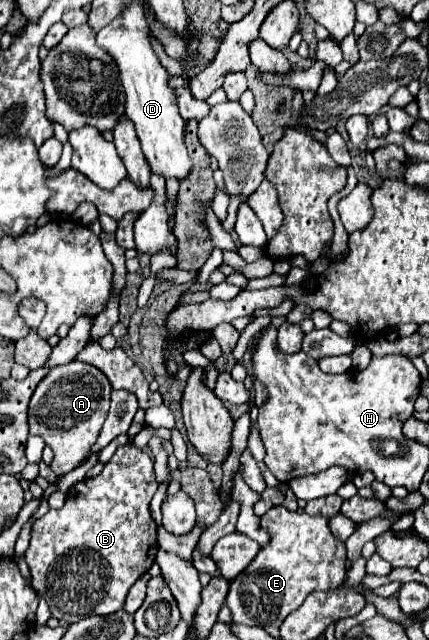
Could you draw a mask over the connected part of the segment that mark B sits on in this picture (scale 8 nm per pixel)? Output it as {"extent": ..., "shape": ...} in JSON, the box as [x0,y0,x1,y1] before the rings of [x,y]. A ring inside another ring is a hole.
{"extent":[25,440,157,624],"shape":[[[129,440],[125,446],[115,450],[99,476],[85,478],[69,488],[65,506],[61,510],[49,510],[43,518],[33,522],[25,560],[31,570],[33,588],[45,598],[51,614],[57,620],[73,624],[89,614],[107,616],[123,608],[129,586],[133,586],[133,582],[155,562],[157,524],[149,512],[155,492],[157,478],[153,472],[153,460],[147,456],[147,452],[135,448],[133,440]]]}

